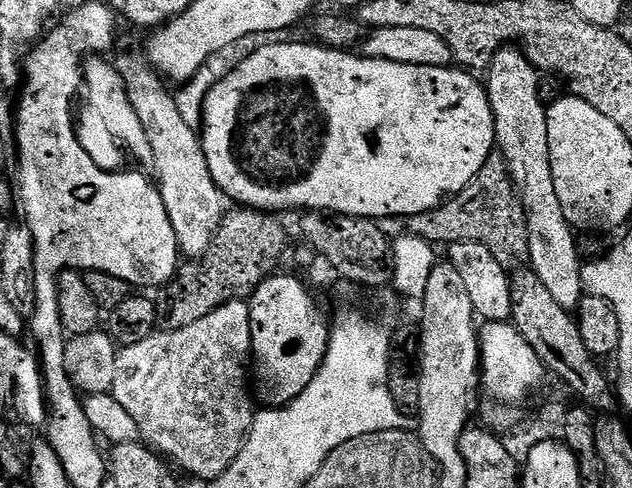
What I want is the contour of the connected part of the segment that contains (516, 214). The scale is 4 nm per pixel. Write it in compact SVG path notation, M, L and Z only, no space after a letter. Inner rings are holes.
M497 149L460 194L451 195L431 211L409 216L405 223L405 230L409 234L425 239L431 245L476 241L488 248L504 265L511 265L517 259L525 260L530 253L526 210L514 185L514 178L510 175L510 167Z

